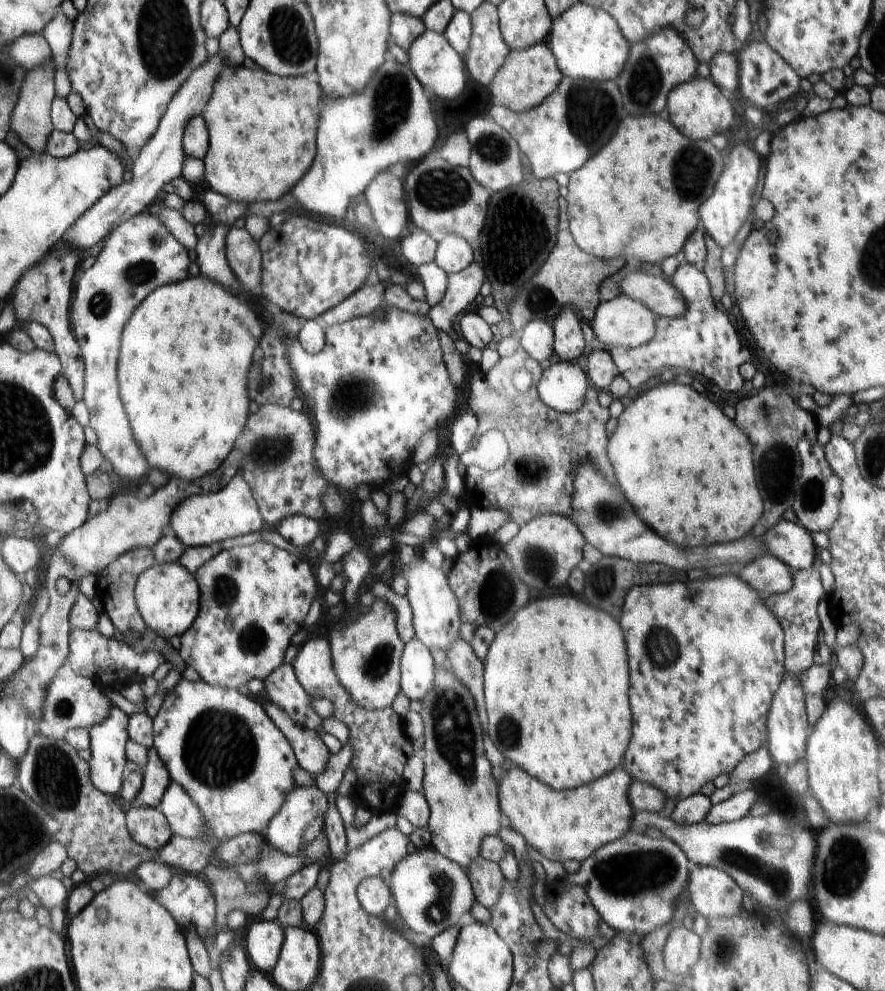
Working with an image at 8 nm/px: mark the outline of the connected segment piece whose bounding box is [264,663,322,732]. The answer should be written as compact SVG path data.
M290 663L281 664L265 681L265 691L272 701L289 713L296 724L320 732L321 718L310 707L310 696L297 679L296 669Z

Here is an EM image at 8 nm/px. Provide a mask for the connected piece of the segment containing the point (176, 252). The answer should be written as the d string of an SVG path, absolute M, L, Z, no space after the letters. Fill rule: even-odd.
M144 211L112 229L103 241L104 244L94 264L85 272L77 275L71 300L71 324L76 340L80 345L85 366L85 385L81 400L85 402L89 410L89 425L94 428L98 437L97 448L102 456L110 462L112 470L123 480L124 478L140 480L148 472L148 464L146 464L146 460L144 460L144 456L142 456L142 452L140 452L140 448L132 436L130 422L124 414L124 406L122 406L120 394L118 394L116 362L118 362L118 348L120 348L120 332L122 332L124 324L128 322L134 309L154 288L170 284L170 282L180 282L188 276L190 256L186 247L172 236L172 233L156 215Z

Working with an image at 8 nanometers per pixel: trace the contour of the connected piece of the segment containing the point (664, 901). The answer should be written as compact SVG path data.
M630 831L625 834L621 839L615 840L613 843L606 843L604 847L596 851L596 854L592 854L588 859L581 862L581 867L574 873L566 876L568 882L576 883L582 885L585 891L589 895L589 899L592 901L594 906L596 906L597 911L600 915L616 930L622 931L623 933L634 933L635 935L646 936L649 932L656 930L658 927L664 927L670 919L676 914L676 906L680 902L682 896L682 888L686 886L688 880L688 859L686 858L685 851L669 837L656 837L648 836L644 832Z

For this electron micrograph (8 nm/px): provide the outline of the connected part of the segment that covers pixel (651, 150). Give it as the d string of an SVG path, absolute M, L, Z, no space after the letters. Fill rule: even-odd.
M626 116L618 136L598 156L592 156L586 168L580 167L578 172L569 174L565 199L573 239L585 253L601 259L616 259L626 254L660 265L665 258L678 256L696 230L700 222L698 206L711 197L723 168L722 158L710 142L688 140L672 126L671 120L660 116Z

